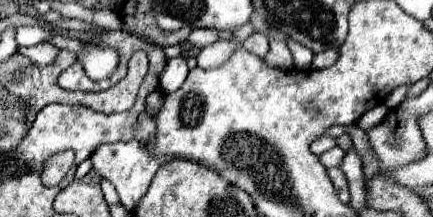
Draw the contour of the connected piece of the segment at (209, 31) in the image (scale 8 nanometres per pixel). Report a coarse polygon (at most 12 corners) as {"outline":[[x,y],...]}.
{"outline":[[196,28],[188,40],[196,48],[216,42],[216,28]]}

